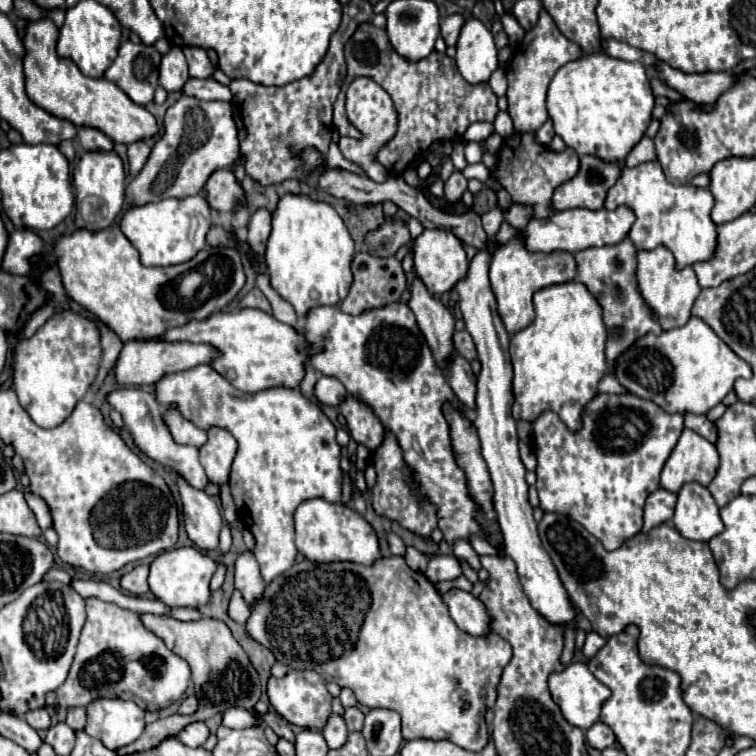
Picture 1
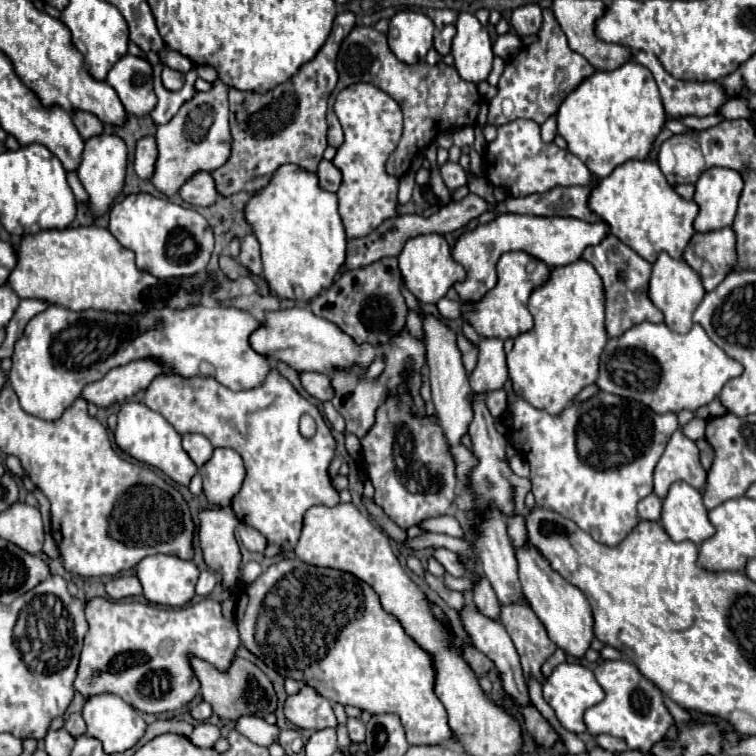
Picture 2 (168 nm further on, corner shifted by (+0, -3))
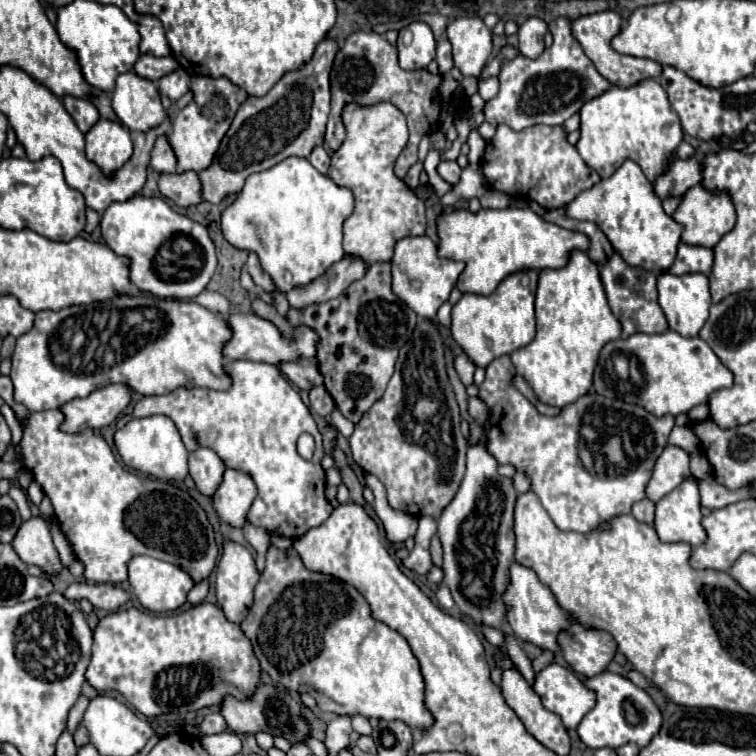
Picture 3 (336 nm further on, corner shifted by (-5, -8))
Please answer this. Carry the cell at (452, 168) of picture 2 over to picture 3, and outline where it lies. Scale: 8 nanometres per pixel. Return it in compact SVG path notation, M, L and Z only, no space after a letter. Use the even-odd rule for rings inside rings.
M440 162L438 164L438 174L448 182L448 184L458 184L460 180L460 174L462 174L462 168L456 164L456 162Z

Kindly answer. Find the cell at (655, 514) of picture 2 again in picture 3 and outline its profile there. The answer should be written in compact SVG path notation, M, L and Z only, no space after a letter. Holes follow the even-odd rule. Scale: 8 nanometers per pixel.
M644 498L632 506L632 516L644 524L652 524L654 522L654 510L656 510L656 504L652 500Z

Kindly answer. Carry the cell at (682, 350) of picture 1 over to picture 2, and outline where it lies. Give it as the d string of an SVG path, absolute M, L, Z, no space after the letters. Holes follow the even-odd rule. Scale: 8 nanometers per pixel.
M643 323L607 341L599 361L597 387L619 397L635 399L655 413L679 413L683 409L695 411L711 403L723 385L741 373L743 365L727 357L727 353L707 337L701 325L693 325L689 333L681 335L665 323Z

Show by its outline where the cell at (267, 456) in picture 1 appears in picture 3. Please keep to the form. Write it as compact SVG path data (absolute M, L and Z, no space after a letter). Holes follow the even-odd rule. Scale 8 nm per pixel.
M236 360L226 366L226 370L232 376L232 388L226 392L220 390L208 390L208 388L180 388L170 394L162 396L144 396L134 406L134 416L152 416L152 414L164 414L174 420L176 428L180 430L182 442L192 452L198 446L212 448L226 466L240 468L246 474L252 476L258 488L258 496L248 512L248 522L268 530L270 534L284 536L290 540L296 540L304 536L310 528L320 526L334 510L334 506L328 502L324 490L326 490L326 474L322 468L324 458L324 446L322 446L322 434L310 414L310 408L302 402L300 394L288 384L288 380L282 376L282 372L276 366L268 366L264 362L248 362L248 360ZM302 432L308 432L316 438L316 452L312 460L304 460L296 450L296 440Z

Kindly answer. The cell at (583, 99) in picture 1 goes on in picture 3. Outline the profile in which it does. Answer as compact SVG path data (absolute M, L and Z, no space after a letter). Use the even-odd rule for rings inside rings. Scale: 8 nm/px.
M646 78L630 88L610 86L604 94L588 100L580 110L580 140L576 148L584 162L594 168L602 178L610 178L624 160L634 160L648 180L656 180L664 170L664 158L674 154L682 140L682 126L672 114L664 88Z

